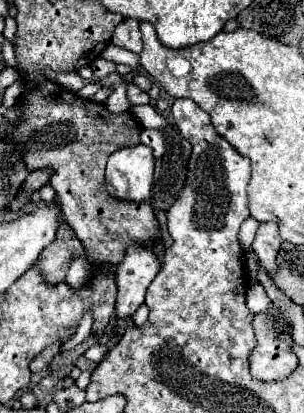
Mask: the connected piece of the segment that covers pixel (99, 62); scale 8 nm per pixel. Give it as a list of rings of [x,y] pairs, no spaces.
[[[98,57],[94,63],[92,63],[92,69],[94,69],[94,81],[102,81],[104,77],[108,77],[110,73],[114,73],[116,65],[112,61],[106,61],[102,57]]]

